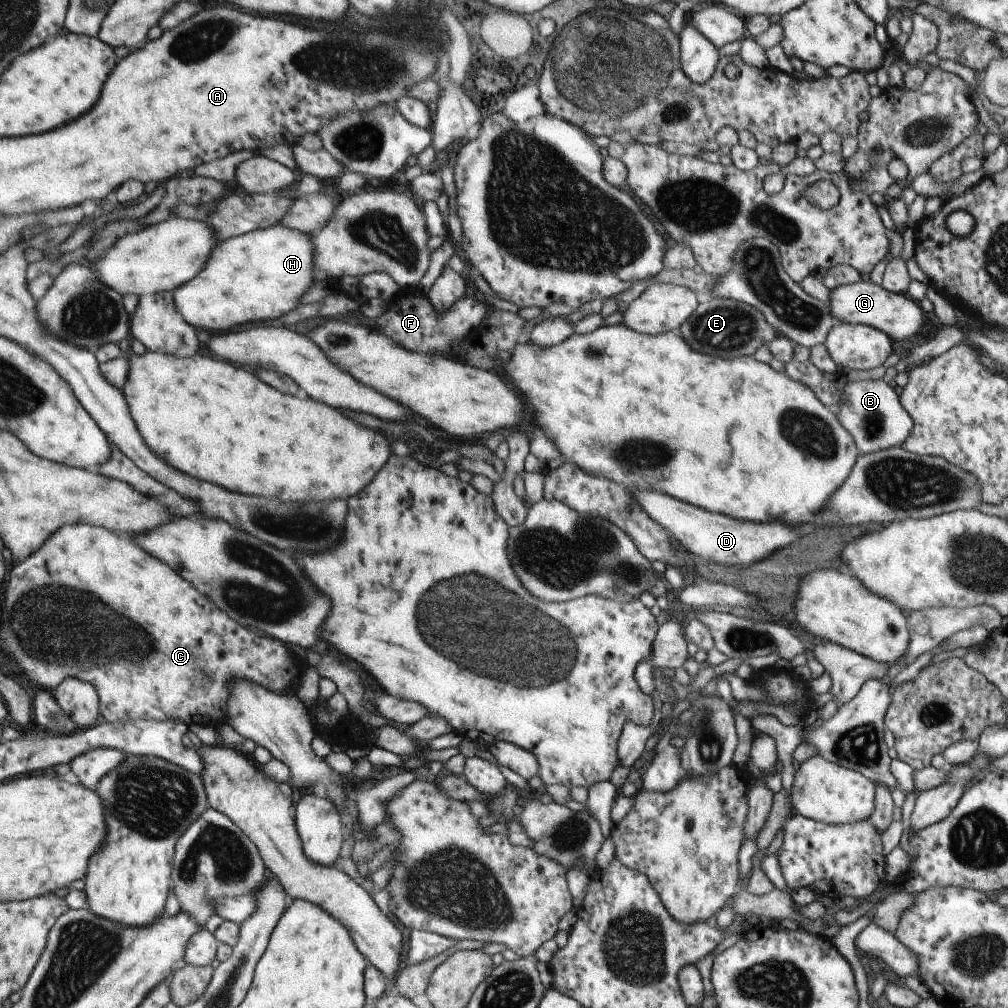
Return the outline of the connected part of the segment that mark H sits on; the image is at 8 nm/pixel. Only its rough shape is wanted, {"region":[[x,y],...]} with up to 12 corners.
{"region":[[276,225],[221,240],[172,294],[218,332],[300,306],[310,233]]}

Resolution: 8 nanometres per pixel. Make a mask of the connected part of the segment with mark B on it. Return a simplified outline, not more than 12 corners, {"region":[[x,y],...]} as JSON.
{"region":[[884,379],[848,381],[838,420],[860,454],[901,447],[909,412]]}

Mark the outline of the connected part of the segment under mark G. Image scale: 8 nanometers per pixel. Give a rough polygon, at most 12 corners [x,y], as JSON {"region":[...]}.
{"region":[[861,279],[830,290],[836,320],[877,328],[894,342],[929,318],[907,294]]}

